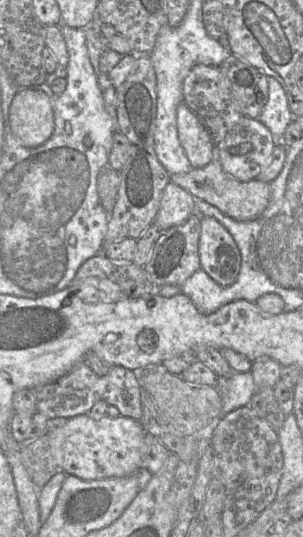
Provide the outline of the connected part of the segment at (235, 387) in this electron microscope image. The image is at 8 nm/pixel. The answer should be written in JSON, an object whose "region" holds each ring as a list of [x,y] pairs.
{"region":[[[234,372],[229,378],[219,378],[215,386],[222,398],[220,417],[231,411],[249,406],[252,396],[256,393],[253,375],[248,372]]]}

